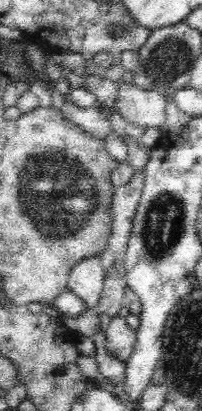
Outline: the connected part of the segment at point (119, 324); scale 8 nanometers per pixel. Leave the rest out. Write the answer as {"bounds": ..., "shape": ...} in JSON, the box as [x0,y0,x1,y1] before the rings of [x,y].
{"bounds":[104,315,138,361],"shape":[[[120,315],[114,317],[114,319],[108,323],[104,335],[106,335],[108,355],[118,357],[118,359],[122,359],[122,361],[128,361],[128,359],[132,357],[138,337],[136,337],[136,331],[130,329],[130,325],[126,323],[124,317],[120,317]]]}

